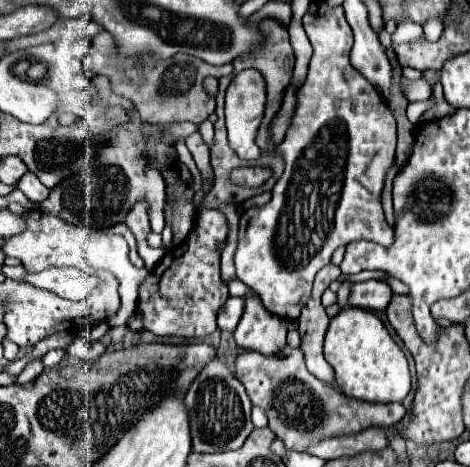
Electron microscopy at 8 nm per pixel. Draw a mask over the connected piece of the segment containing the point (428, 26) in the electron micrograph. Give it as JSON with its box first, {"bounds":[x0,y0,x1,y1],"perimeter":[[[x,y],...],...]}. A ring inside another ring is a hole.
{"bounds":[423,19,443,41],"perimeter":[[[429,19],[427,23],[423,23],[423,31],[425,31],[425,37],[429,41],[437,41],[439,35],[441,35],[441,31],[443,31],[443,23],[439,19],[435,19],[435,21]]]}

